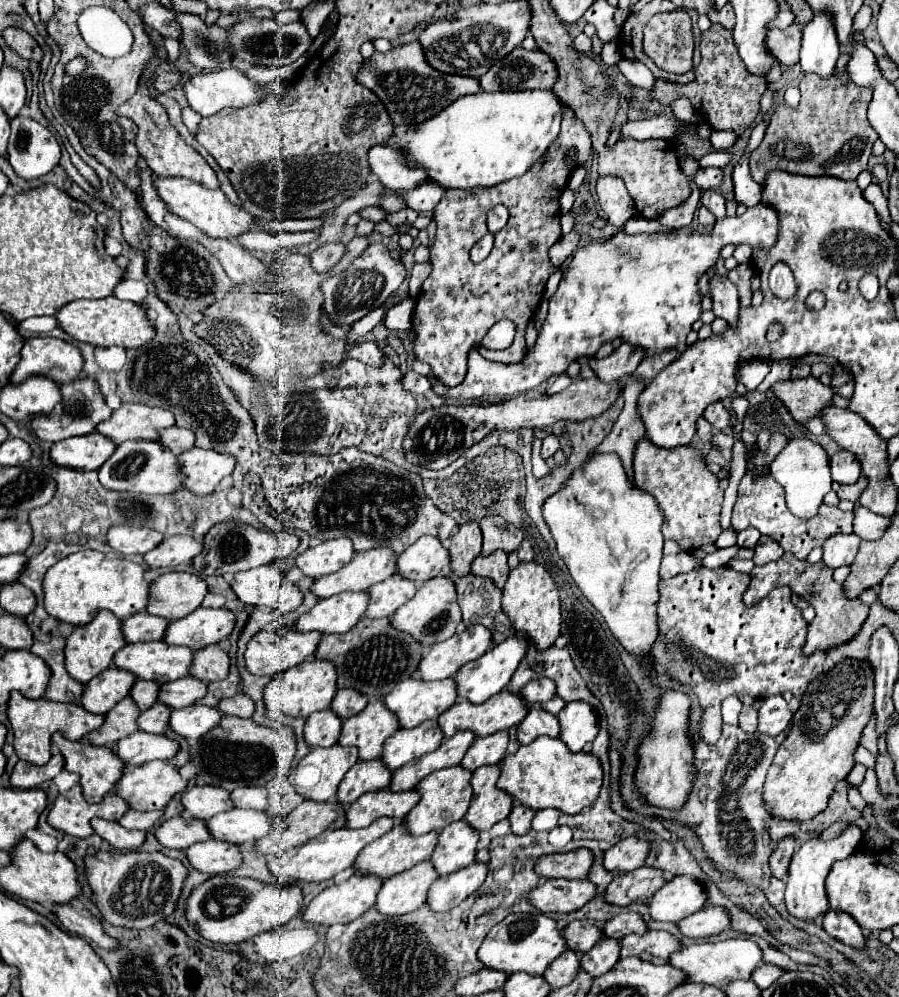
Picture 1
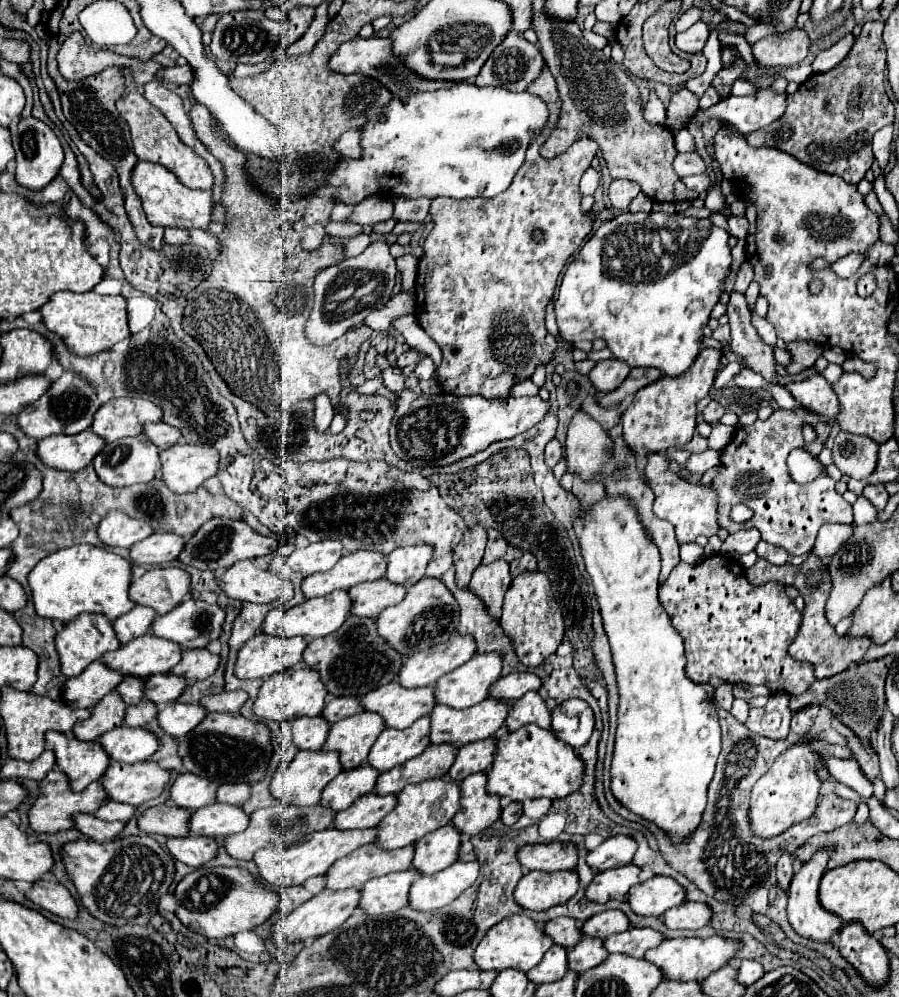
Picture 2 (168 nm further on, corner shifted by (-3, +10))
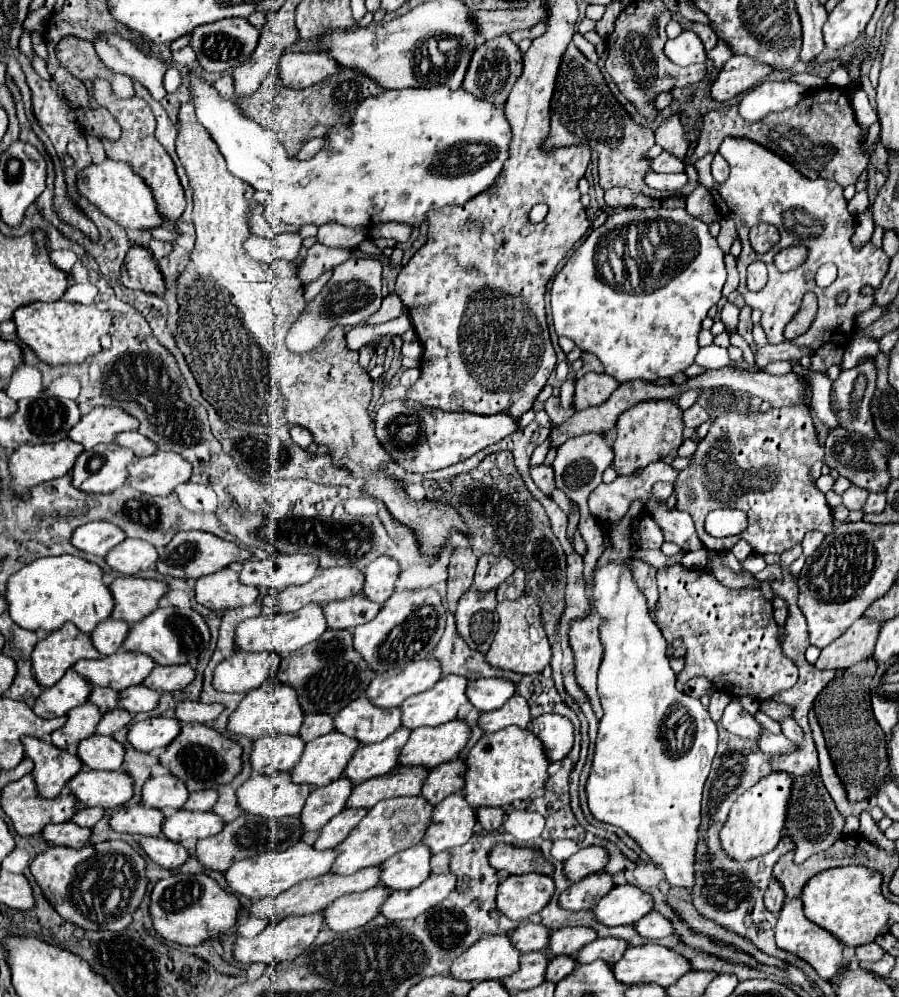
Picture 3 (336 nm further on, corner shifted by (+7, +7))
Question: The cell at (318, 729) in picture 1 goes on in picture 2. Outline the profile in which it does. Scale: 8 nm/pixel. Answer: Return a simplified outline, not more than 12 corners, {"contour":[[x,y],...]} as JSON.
{"contour":[[324,717],[292,723],[292,743],[318,751],[328,737]]}

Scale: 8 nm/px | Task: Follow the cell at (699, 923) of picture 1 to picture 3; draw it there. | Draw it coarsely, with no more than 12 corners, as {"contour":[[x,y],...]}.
{"contour":[[648,912],[636,930],[658,940],[674,934],[674,926],[660,912]]}

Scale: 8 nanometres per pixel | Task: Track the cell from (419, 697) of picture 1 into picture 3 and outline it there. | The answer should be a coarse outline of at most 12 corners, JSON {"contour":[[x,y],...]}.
{"contour":[[366,696],[334,716],[334,728],[362,744],[382,742],[402,726],[402,712]]}

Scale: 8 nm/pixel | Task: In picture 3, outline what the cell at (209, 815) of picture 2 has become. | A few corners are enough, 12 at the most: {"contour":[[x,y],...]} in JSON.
{"contour":[[178,810],[162,832],[172,842],[222,832],[214,812]]}

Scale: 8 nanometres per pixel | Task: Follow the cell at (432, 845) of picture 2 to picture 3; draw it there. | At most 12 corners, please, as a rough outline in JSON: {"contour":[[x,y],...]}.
{"contour":[[426,844],[396,852],[382,864],[390,890],[420,886],[430,876]]}

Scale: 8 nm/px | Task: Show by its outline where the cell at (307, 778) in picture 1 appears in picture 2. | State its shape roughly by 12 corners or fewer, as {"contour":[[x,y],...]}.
{"contour":[[298,751],[270,781],[274,799],[318,805],[342,771],[336,753]]}

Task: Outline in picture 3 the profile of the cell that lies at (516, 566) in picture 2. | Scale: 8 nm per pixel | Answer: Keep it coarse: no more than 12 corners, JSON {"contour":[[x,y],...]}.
{"contour":[[516,568],[496,594],[498,600],[524,594],[524,570]]}

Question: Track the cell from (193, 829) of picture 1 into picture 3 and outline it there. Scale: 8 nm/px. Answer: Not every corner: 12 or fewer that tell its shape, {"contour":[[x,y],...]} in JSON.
{"contour":[[142,804],[122,808],[110,828],[162,836],[164,814]]}

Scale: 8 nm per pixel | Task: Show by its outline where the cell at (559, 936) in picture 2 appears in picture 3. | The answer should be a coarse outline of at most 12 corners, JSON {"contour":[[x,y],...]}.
{"contour":[[522,922],[510,938],[520,952],[546,950],[552,930]]}

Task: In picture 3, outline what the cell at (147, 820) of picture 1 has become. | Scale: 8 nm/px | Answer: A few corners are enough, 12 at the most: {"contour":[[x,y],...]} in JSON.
{"contour":[[102,808],[78,810],[72,820],[92,828],[104,818]]}

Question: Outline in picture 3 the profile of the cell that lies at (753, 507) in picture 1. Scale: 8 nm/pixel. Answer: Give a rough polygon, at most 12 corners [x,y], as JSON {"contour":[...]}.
{"contour":[[808,408],[728,412],[674,484],[704,518],[748,516],[740,538],[782,554],[834,530],[810,476],[824,456]]}

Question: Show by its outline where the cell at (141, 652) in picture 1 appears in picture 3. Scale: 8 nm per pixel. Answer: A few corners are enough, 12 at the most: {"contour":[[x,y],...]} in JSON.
{"contour":[[118,650],[74,668],[94,686],[118,692],[140,684],[156,662]]}

